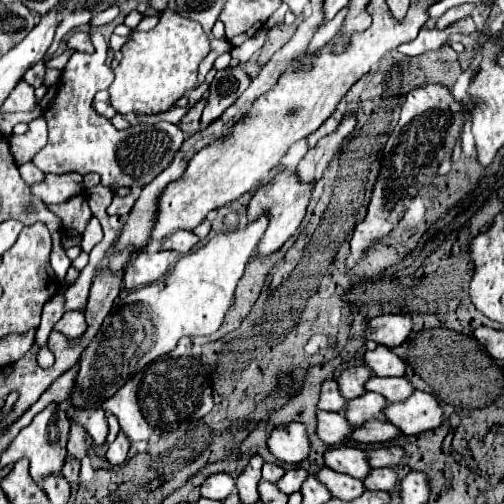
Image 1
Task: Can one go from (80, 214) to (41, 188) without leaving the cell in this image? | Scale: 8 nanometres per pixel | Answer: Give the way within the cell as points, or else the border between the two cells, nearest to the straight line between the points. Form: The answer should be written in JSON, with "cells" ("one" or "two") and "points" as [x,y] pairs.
{"cells":"two","points":[[48,206],[51,204],[65,203],[66,201],[68,201],[68,199],[71,199],[76,195],[86,193]]}

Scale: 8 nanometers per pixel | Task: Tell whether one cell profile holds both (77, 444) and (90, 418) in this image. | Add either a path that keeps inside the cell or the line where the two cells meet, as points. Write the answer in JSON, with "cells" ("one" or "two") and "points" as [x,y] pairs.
{"cells":"two","points":[[72,420],[76,420],[77,424],[80,424],[83,428],[86,428],[86,431],[89,433],[89,436],[92,436],[93,444],[95,447]]}

